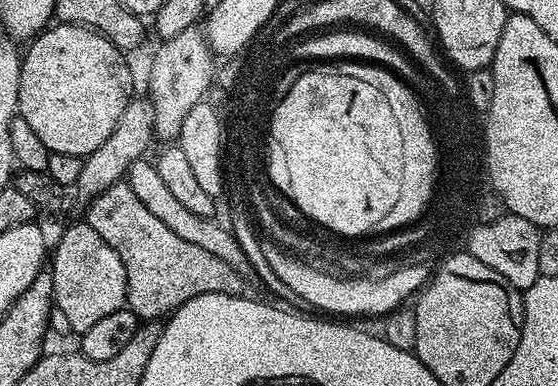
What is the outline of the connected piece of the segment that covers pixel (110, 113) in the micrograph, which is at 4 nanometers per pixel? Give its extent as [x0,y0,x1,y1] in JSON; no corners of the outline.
[19,23,132,157]

